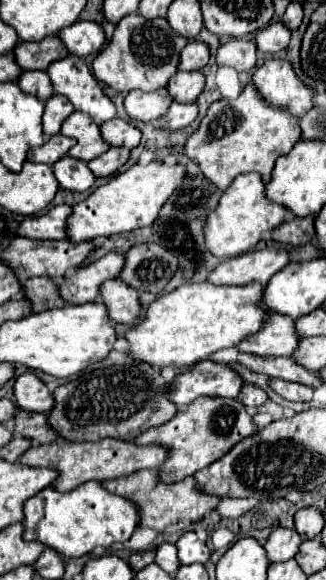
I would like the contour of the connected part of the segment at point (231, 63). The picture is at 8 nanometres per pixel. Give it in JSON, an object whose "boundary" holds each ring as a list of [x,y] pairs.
{"boundary":[[[232,39],[218,49],[216,61],[236,71],[250,71],[256,67],[256,45],[252,39]]]}

